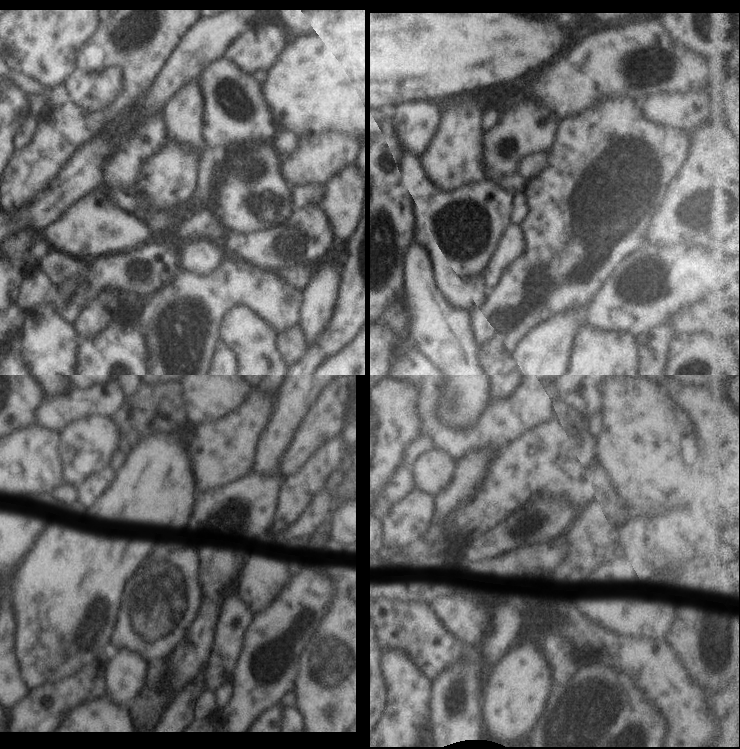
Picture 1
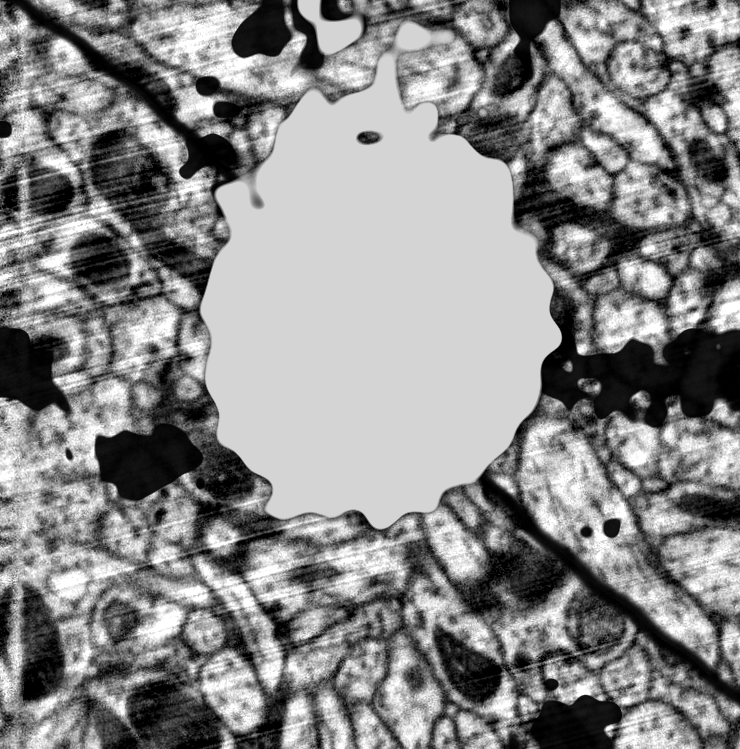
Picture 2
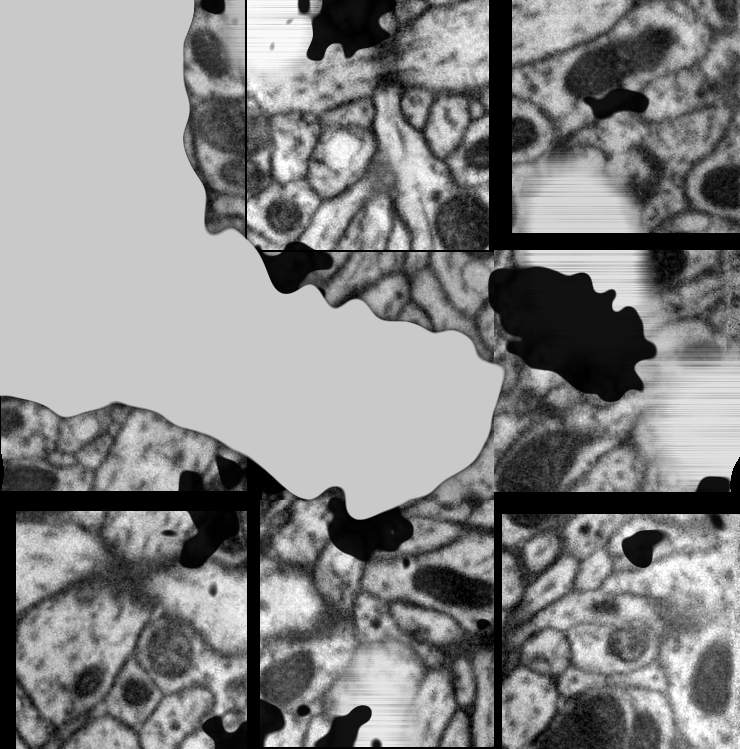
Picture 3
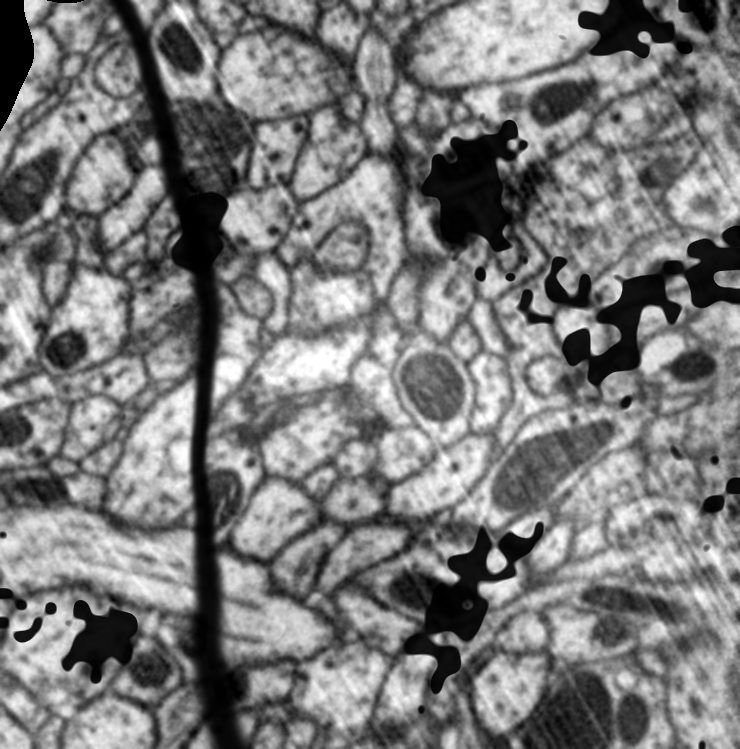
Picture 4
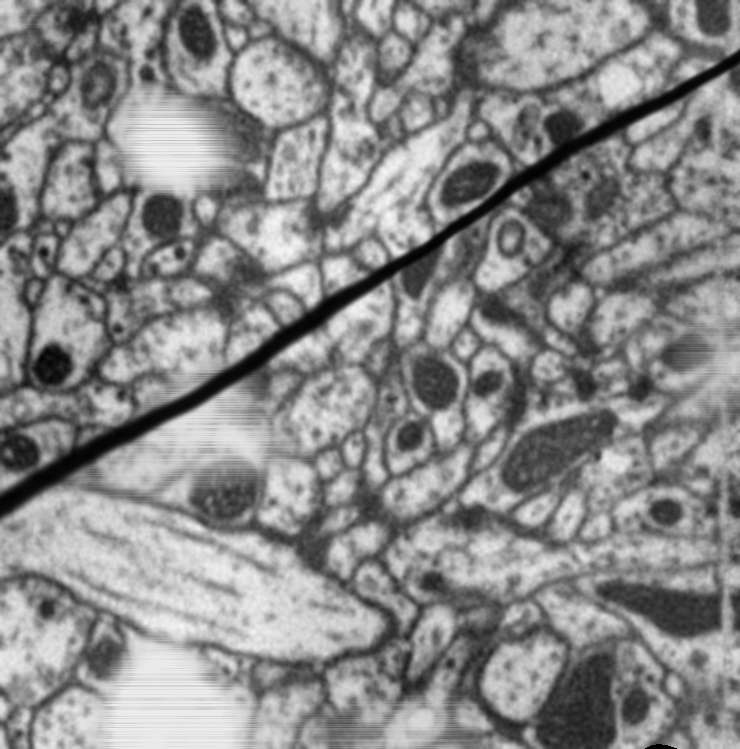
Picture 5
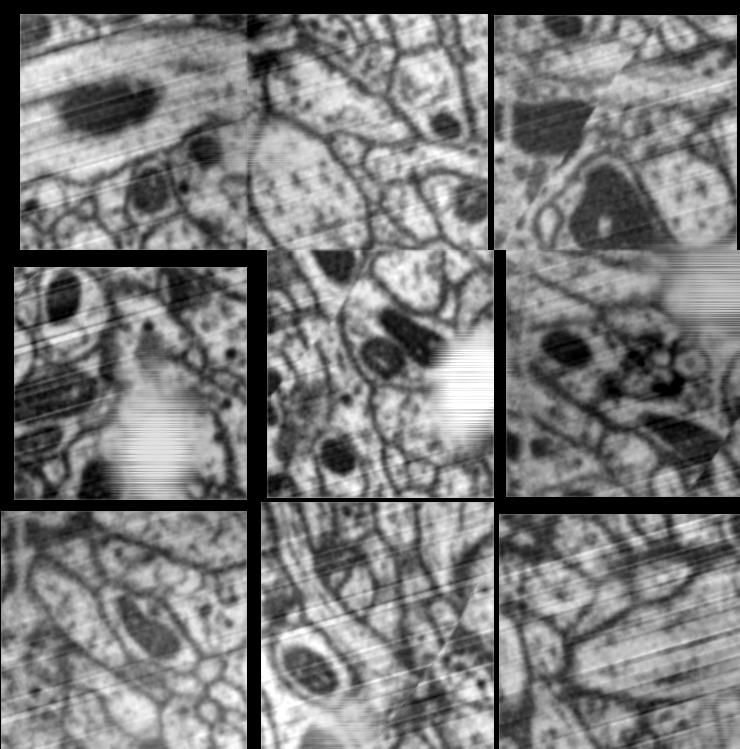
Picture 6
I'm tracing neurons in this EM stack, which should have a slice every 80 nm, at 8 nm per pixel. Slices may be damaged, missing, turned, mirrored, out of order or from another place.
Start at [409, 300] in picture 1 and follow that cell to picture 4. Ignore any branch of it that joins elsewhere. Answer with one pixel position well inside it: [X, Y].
[435, 387]

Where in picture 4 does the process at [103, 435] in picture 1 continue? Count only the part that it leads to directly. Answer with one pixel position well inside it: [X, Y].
[95, 421]

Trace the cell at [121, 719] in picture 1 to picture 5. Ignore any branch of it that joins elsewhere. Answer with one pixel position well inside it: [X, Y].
[71, 734]

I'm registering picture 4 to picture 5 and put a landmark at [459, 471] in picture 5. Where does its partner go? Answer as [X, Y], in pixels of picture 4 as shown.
[457, 482]

